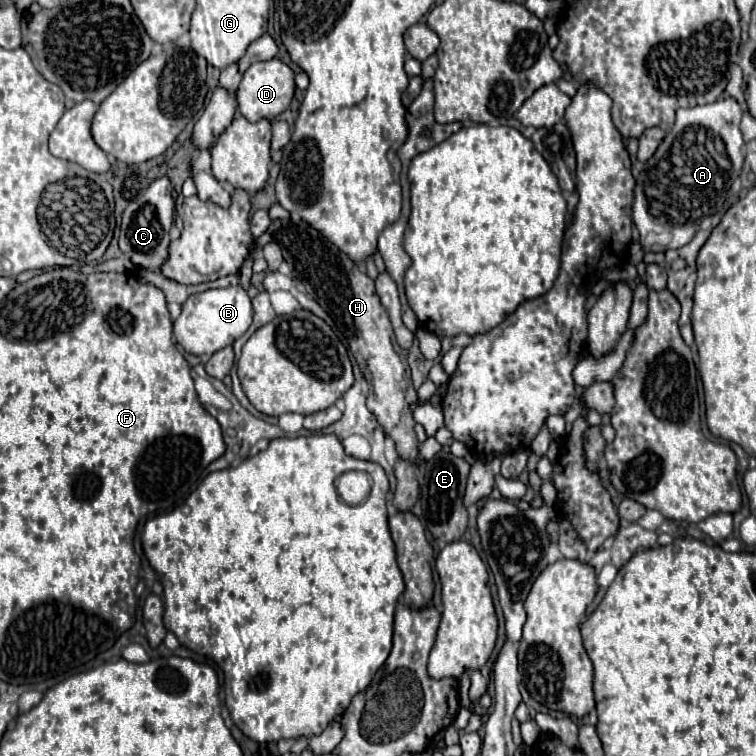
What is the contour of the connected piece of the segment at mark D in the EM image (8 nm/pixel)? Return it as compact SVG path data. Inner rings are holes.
M279 58L255 62L253 66L249 66L249 70L245 70L243 80L237 88L239 112L249 122L257 122L261 118L273 120L275 116L279 116L289 106L289 102L293 100L293 94L295 94L295 74L287 64L283 64Z

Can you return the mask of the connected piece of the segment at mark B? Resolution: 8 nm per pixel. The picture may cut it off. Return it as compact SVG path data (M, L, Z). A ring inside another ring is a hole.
M241 286L213 288L187 298L187 302L183 304L183 312L173 322L173 334L185 352L191 352L195 356L213 356L217 350L231 346L239 336L243 336L251 326L251 320L251 298Z

